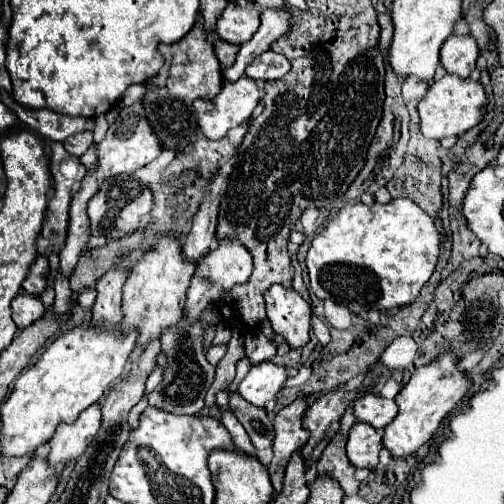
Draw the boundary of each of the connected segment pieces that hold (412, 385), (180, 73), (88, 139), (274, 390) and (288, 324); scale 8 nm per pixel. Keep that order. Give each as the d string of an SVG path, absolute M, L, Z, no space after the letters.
M441 354L429 366L417 368L395 398L399 414L383 432L383 446L389 450L389 454L393 458L415 454L437 432L441 420L465 396L469 386L469 378L457 368L457 360L453 354Z
M197 18L191 32L179 42L159 44L159 52L163 54L165 64L159 74L147 82L147 92L143 96L145 118L153 128L155 136L159 138L161 148L175 150L177 154L181 154L189 150L189 146L195 142L195 136L199 138L201 134L193 102L199 98L213 100L221 92L221 66L213 54L213 44L209 34L203 30L201 18Z
M81 132L81 134L75 134L75 136L69 136L63 146L67 152L75 154L75 156L81 156L87 152L87 148L93 144L93 132Z
M261 362L251 366L249 374L239 384L239 394L253 406L265 408L269 400L277 402L279 392L287 382L287 370L273 362Z
M283 286L269 288L265 302L273 332L283 336L289 348L303 348L311 340L311 306L293 288Z

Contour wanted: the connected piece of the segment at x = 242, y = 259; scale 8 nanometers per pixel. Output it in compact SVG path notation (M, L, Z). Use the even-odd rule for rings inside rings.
M223 242L215 250L211 250L197 266L195 276L191 278L191 286L187 290L187 304L185 304L185 316L187 324L193 326L203 318L203 310L209 308L221 292L229 290L235 284L245 284L249 274L253 272L253 260L251 254L239 244L239 242Z

